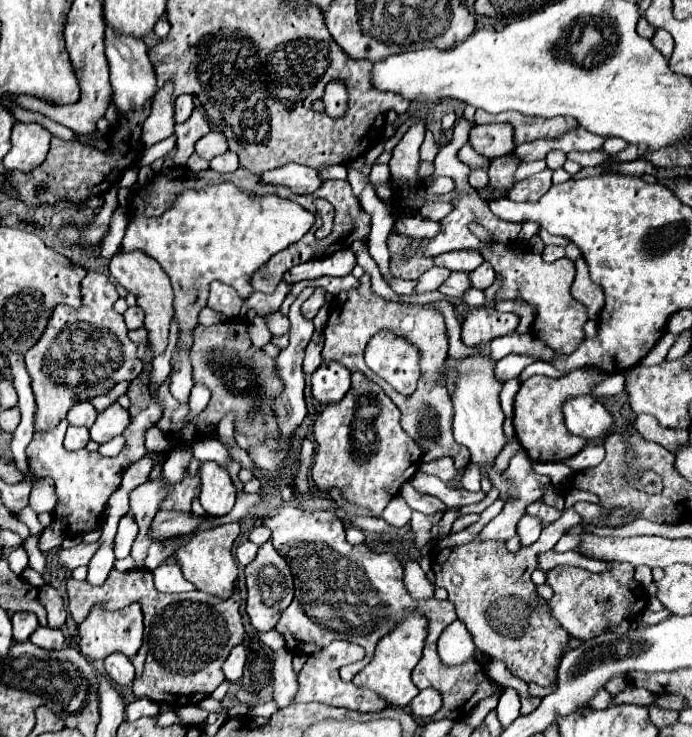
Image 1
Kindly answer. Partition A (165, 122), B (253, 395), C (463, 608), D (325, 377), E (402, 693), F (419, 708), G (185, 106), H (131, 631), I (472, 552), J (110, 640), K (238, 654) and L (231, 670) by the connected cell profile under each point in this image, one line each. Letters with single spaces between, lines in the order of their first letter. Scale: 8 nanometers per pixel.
A
B
C I
D
E
F
G
H J
K L

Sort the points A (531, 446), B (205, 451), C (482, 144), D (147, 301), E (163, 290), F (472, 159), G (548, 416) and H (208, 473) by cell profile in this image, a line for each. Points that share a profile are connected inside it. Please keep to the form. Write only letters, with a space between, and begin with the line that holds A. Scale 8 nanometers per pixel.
A G
B
C
D E
F
H

